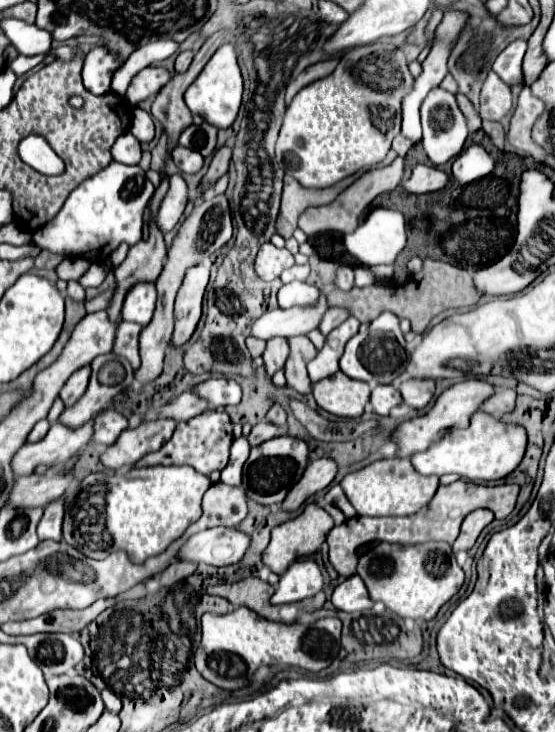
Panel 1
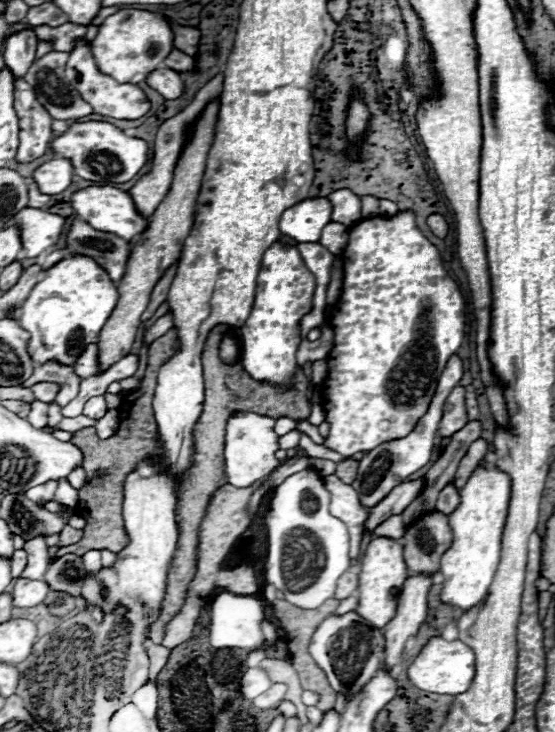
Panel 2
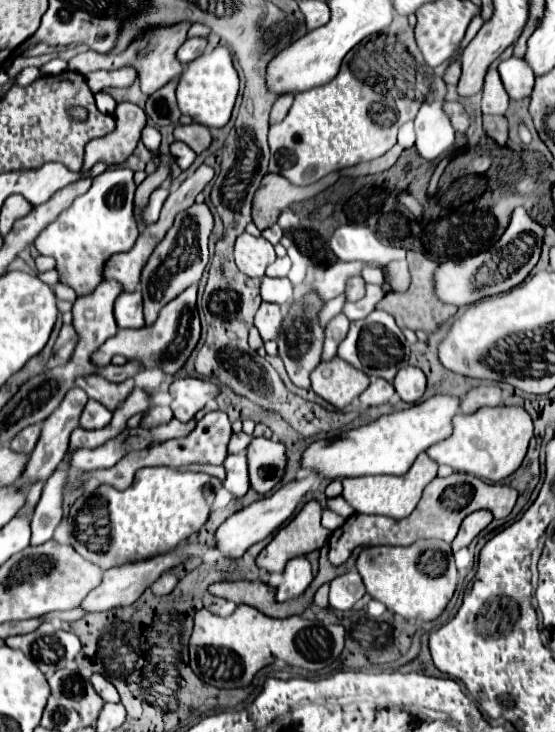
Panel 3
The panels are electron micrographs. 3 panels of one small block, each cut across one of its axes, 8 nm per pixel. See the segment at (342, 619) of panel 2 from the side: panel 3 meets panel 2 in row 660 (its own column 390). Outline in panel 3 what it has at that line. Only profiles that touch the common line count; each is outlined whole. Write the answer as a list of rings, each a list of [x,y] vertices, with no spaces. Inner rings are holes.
[[[374,310],[368,318],[356,320],[350,324],[346,338],[338,346],[338,356],[344,358],[348,364],[366,372],[370,378],[384,378],[384,380],[392,382],[396,372],[400,370],[400,366],[406,360],[406,342],[404,342],[400,328],[394,322],[394,318],[388,312]],[[396,364],[398,364],[398,370],[396,370]]]

